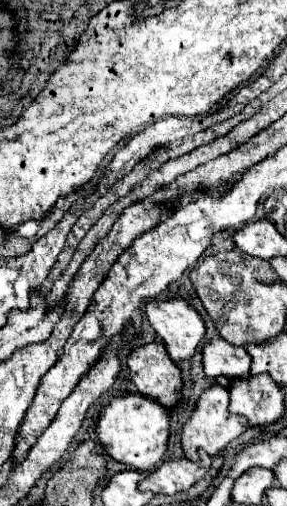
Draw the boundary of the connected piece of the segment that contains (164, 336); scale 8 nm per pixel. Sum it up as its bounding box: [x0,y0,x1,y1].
[146,300,206,362]

